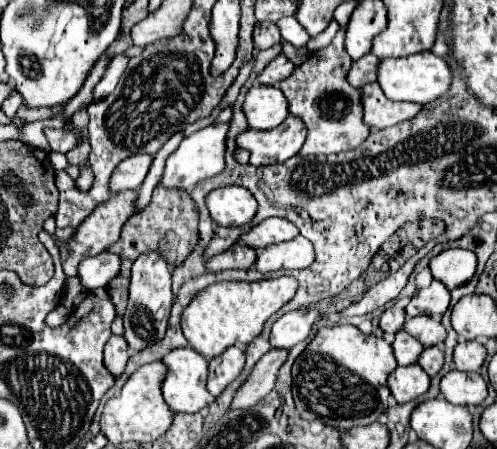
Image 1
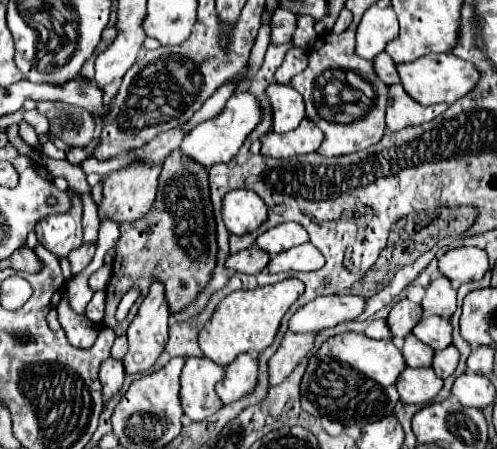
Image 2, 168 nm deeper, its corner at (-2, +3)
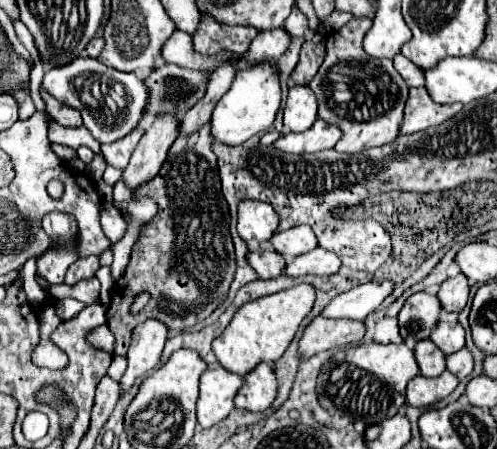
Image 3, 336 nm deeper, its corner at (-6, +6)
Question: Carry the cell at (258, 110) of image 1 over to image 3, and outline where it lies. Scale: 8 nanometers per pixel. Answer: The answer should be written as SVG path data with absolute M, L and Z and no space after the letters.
M289 86L285 102L285 126L291 132L303 132L317 120L317 100L309 86Z

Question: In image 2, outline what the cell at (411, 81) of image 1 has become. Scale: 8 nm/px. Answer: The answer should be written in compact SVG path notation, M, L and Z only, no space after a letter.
M431 53L431 55L419 57L413 63L397 65L397 71L401 75L401 83L405 91L421 105L435 105L435 103L451 105L457 99L471 93L471 89L479 83L479 77L481 77L479 69L473 63L463 61L453 53Z

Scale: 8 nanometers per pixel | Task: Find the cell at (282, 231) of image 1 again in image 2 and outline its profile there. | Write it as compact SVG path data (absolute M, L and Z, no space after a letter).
M283 223L257 237L257 245L269 255L277 255L281 251L287 251L295 245L303 245L307 241L309 241L307 231L299 223Z

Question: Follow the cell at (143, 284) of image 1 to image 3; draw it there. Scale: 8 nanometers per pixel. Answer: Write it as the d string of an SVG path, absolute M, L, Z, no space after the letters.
M155 318L145 320L133 330L131 346L127 352L129 366L121 378L121 390L129 390L135 378L145 376L153 368L157 368L161 360L161 352L167 340L167 326Z

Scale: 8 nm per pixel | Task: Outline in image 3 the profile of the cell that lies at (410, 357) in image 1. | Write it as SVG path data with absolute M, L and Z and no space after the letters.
M419 340L415 344L415 358L423 376L439 376L445 370L445 354L431 340Z

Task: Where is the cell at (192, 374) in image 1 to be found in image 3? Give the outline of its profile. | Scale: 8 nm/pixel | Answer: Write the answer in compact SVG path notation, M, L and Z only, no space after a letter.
M207 368L201 374L199 400L197 400L197 420L203 428L227 418L233 410L233 396L243 384L243 376L227 372L225 368Z

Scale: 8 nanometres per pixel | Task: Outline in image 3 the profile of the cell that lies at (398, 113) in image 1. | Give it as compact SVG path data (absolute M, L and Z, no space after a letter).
M409 88L405 116L401 122L401 134L413 134L431 126L439 126L439 122L445 122L447 118L455 116L461 108L461 104L433 102L425 88Z

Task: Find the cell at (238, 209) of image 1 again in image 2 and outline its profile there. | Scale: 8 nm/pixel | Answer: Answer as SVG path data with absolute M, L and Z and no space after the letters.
M247 189L229 191L223 199L223 221L233 235L247 235L257 231L267 219L267 205L263 199Z

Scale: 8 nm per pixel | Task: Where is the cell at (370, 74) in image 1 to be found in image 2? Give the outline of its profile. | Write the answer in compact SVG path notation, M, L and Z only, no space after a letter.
M381 53L379 57L375 57L373 63L375 63L375 71L377 71L377 75L381 77L381 81L385 81L387 85L401 83L401 81L399 81L397 67L395 67L395 61L393 61L387 53Z

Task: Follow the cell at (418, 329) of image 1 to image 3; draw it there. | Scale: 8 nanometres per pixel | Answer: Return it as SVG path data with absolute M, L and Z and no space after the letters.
M439 320L437 326L433 328L429 340L445 354L453 354L465 346L465 330L459 322Z

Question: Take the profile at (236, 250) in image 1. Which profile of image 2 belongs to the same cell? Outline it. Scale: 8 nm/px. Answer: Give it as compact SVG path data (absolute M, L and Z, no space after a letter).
M257 245L243 249L239 253L229 255L227 259L227 269L237 271L237 273L247 273L247 275L257 275L259 271L263 271L269 263L269 253L265 253L263 249L259 249Z

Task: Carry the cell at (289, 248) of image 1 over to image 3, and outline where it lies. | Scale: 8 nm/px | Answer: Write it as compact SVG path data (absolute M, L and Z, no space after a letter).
M317 246L315 250L287 262L283 272L289 276L301 276L301 274L329 276L329 274L335 274L337 270L339 270L339 258L329 250L323 250L321 246Z

